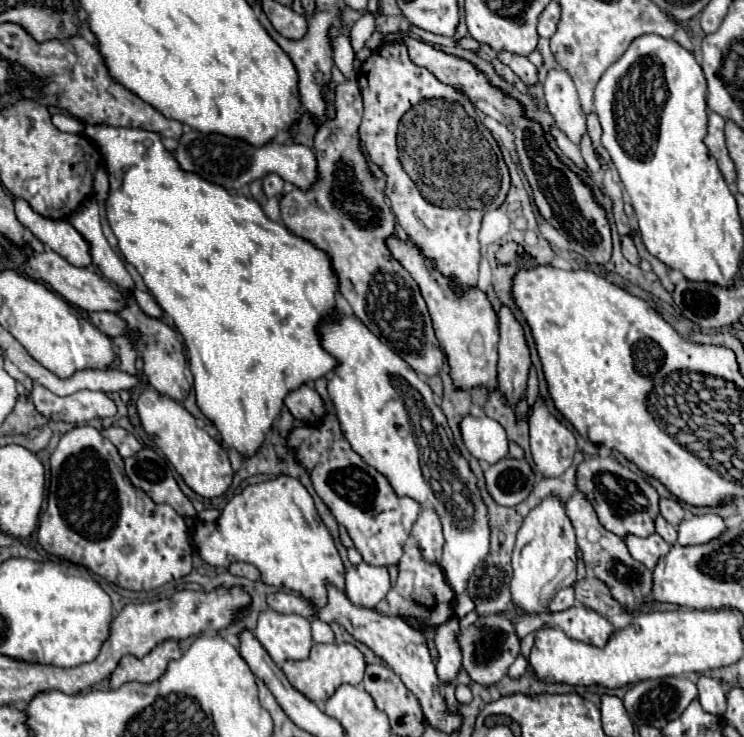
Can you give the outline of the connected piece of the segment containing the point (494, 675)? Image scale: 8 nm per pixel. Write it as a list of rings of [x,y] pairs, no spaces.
[[[504,614],[480,616],[472,626],[460,628],[456,640],[462,650],[462,668],[480,686],[492,686],[500,682],[520,652],[520,638],[516,636],[514,618]]]

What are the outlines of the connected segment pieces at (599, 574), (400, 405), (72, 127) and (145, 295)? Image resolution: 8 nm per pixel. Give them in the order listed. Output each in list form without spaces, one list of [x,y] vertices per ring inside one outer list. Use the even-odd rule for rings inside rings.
[[[576,490],[570,500],[566,502],[566,514],[576,530],[576,538],[578,538],[578,548],[582,550],[582,556],[584,556],[584,562],[586,566],[596,574],[596,578],[600,578],[602,582],[606,582],[612,590],[612,596],[624,604],[626,608],[638,608],[646,602],[652,602],[650,598],[650,586],[652,586],[652,572],[648,568],[644,568],[640,562],[636,562],[624,540],[616,534],[612,534],[610,530],[606,530],[598,516],[596,516],[596,510],[594,506],[588,502],[586,494]]]
[[[340,310],[320,326],[322,346],[340,362],[334,370],[334,378],[328,382],[328,392],[336,404],[336,416],[344,438],[352,450],[372,468],[376,468],[392,486],[396,496],[408,496],[420,506],[432,506],[440,516],[444,530],[444,554],[440,568],[444,570],[448,586],[460,596],[466,590],[468,576],[490,548],[490,524],[488,508],[480,496],[478,480],[470,470],[466,458],[454,444],[452,430],[444,412],[434,404],[430,386],[418,378],[418,374],[388,346],[384,346],[358,318],[348,318]]]
[[[52,114],[52,124],[62,132],[80,134],[84,130],[84,122],[80,122],[74,116],[66,116],[66,114]]]
[[[134,288],[132,294],[134,294],[134,298],[136,298],[136,302],[138,302],[138,306],[140,306],[140,310],[142,310],[144,314],[148,314],[150,318],[158,318],[158,320],[162,318],[162,308],[156,304],[156,300],[152,298],[150,292]]]

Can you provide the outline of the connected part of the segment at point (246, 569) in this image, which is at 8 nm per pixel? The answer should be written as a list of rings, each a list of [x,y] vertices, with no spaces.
[[[236,562],[236,564],[232,564],[228,570],[230,570],[234,576],[244,576],[244,578],[254,580],[254,582],[260,580],[260,572],[258,572],[258,568],[252,566],[252,564],[248,564],[248,562]]]

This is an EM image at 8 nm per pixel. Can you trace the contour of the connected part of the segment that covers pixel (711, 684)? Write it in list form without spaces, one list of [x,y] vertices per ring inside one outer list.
[[[700,676],[698,682],[698,700],[702,704],[702,708],[710,714],[724,714],[724,706],[726,706],[726,698],[724,698],[724,690],[722,684],[716,678],[708,678],[708,676]]]

